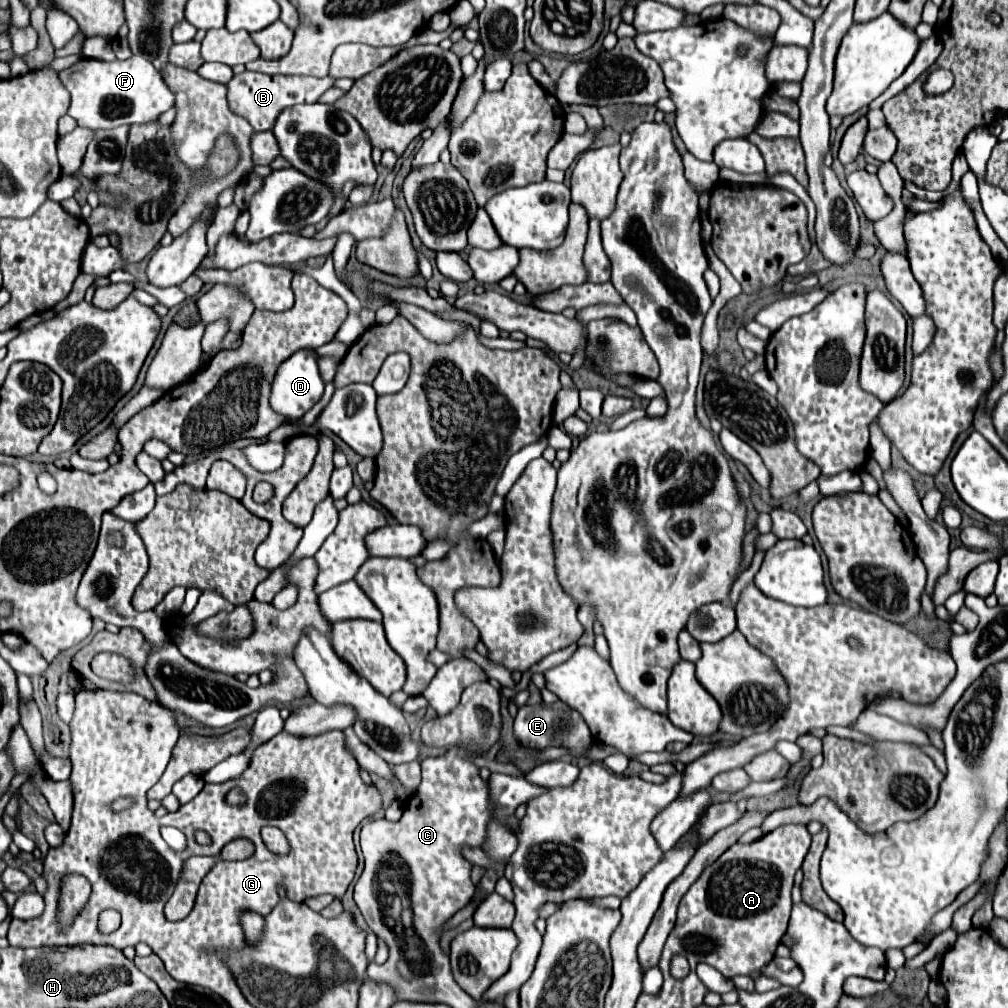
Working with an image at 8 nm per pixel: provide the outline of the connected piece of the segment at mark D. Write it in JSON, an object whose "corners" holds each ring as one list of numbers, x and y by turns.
{"corners":[[295,352,291,358,287,358,279,368,277,368,277,376,273,378,271,384,271,408,273,412,291,418,291,420,299,420,315,402,319,402,319,398,323,396,323,380,319,374,319,366,317,360,307,354,307,352]]}

